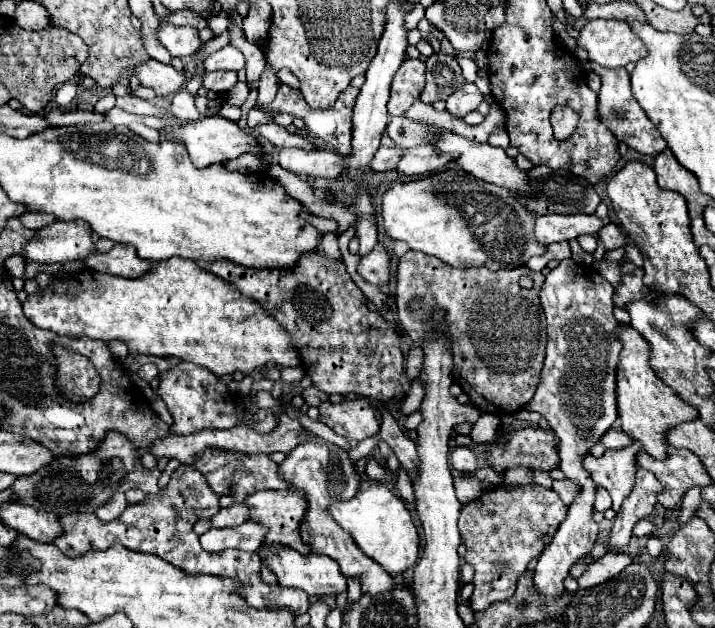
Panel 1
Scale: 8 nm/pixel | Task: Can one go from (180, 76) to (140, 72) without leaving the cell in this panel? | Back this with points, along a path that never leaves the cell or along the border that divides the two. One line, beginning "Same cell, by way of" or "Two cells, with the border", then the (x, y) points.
Same cell, by way of (160, 74)

